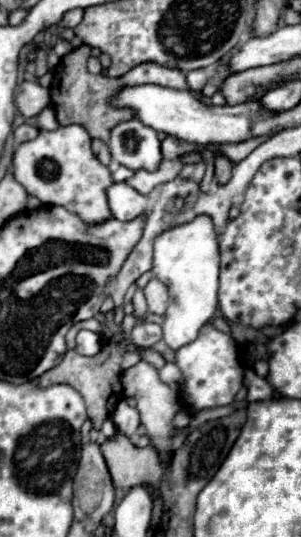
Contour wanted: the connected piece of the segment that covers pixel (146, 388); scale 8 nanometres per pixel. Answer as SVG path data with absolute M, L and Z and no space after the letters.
M138 361L134 367L126 369L122 373L122 387L124 387L124 397L134 397L136 399L136 403L138 403L136 409L140 411L142 425L146 427L148 435L152 437L152 445L160 451L162 457L172 455L170 453L170 443L172 443L172 433L174 433L172 419L180 409L178 393L174 389L170 389L166 383L160 381L158 371L148 361Z

